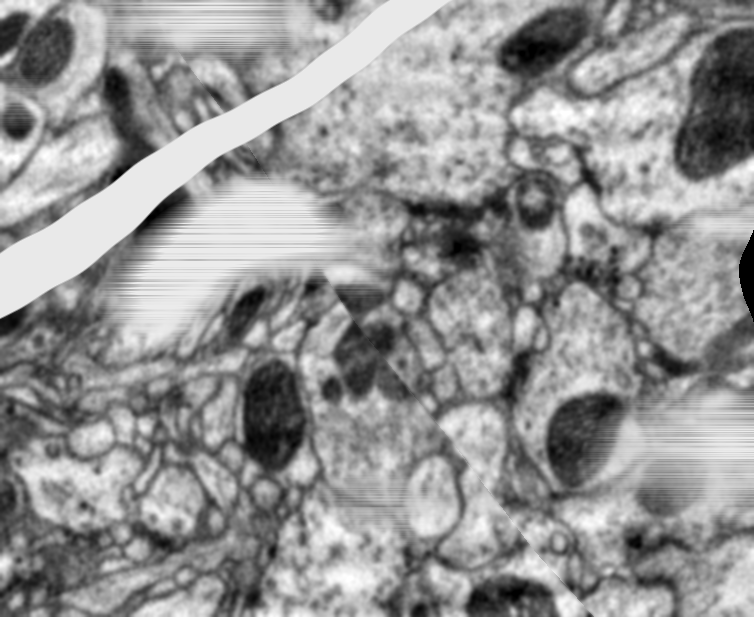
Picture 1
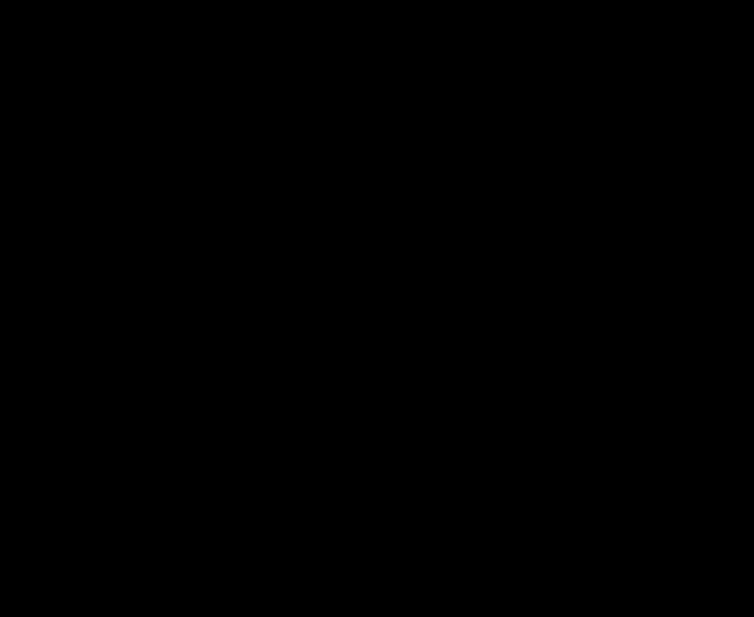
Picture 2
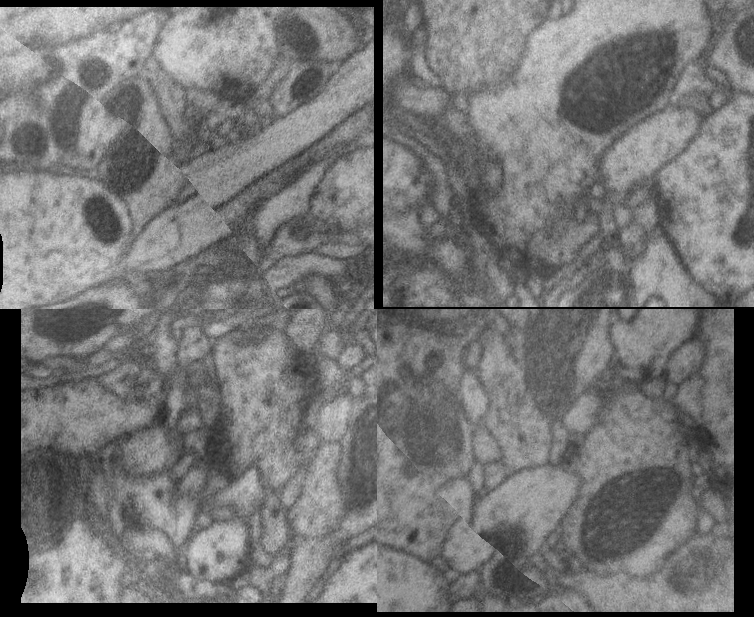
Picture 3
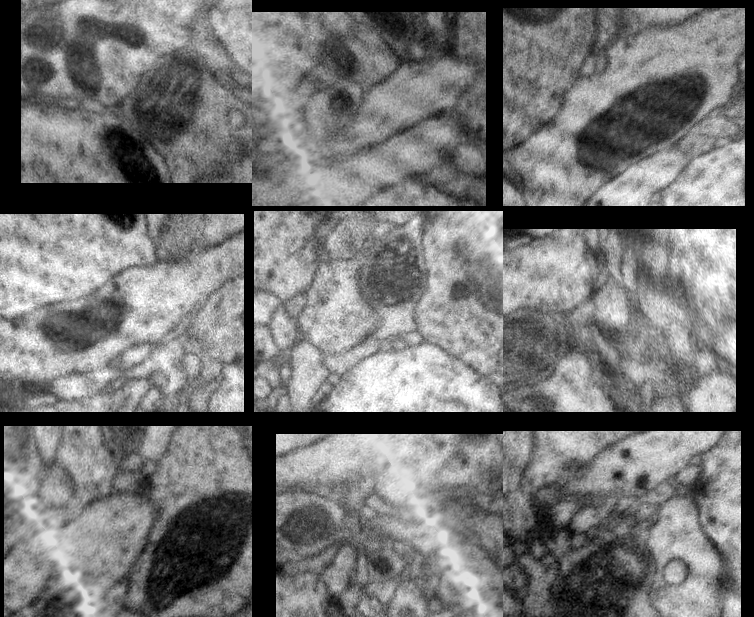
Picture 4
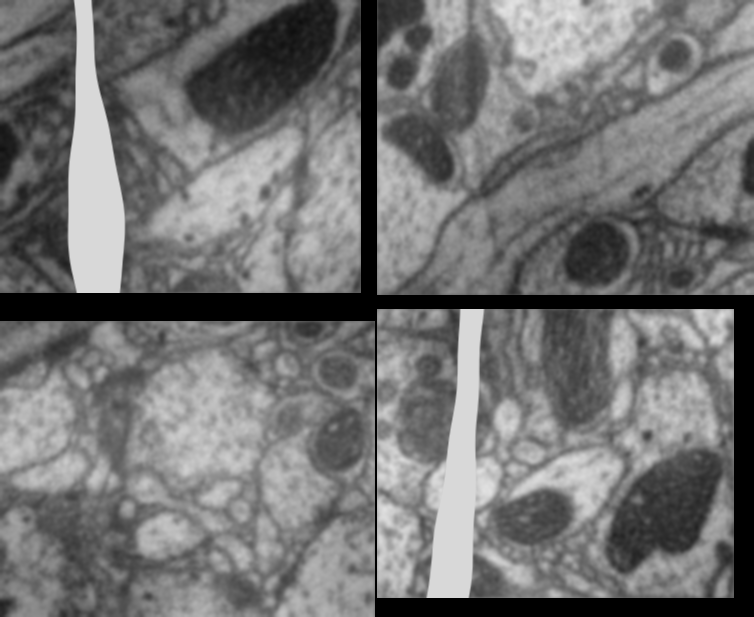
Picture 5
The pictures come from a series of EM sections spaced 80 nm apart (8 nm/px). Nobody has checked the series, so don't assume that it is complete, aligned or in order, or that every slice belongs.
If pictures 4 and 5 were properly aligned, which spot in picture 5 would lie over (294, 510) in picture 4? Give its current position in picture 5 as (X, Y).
(577, 236)

